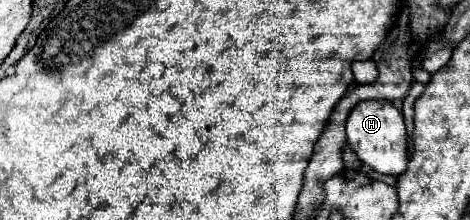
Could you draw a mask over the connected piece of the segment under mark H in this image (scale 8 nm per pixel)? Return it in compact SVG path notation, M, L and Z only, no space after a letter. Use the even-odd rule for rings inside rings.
M363 100L347 118L347 142L359 160L381 174L399 176L407 166L407 132L403 114L387 100Z

